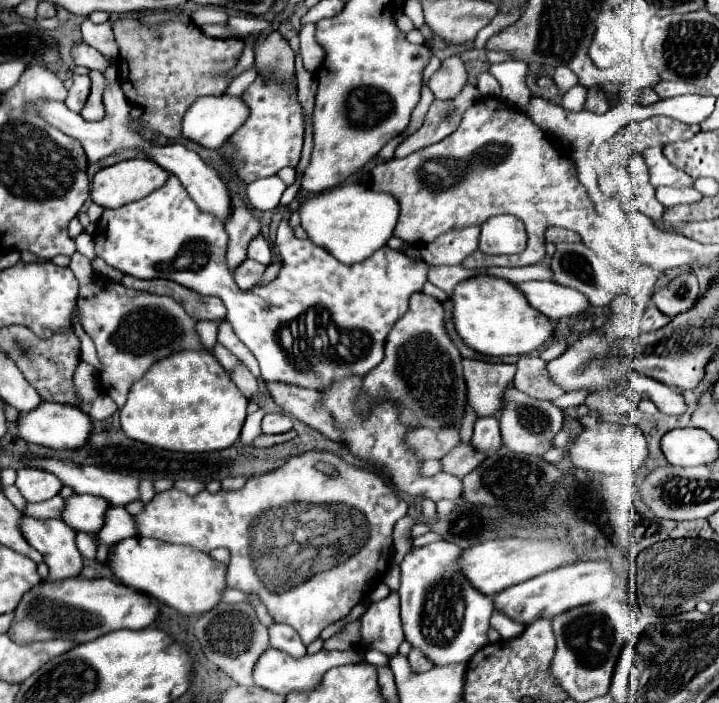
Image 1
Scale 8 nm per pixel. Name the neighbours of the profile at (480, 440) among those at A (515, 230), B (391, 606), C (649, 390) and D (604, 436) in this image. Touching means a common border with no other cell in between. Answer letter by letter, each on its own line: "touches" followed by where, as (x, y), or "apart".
A: apart
B: apart
C: apart
D: apart

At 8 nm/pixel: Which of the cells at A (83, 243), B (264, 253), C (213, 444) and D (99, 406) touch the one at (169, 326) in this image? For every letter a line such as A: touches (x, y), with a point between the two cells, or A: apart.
A: touches (83, 254)
B: apart
C: touches (153, 364)
D: touches (111, 398)

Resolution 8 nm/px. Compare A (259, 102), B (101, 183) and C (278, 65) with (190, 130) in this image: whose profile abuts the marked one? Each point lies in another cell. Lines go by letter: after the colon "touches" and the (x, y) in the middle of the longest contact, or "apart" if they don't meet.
A: touches (244, 121)
B: apart
C: apart

